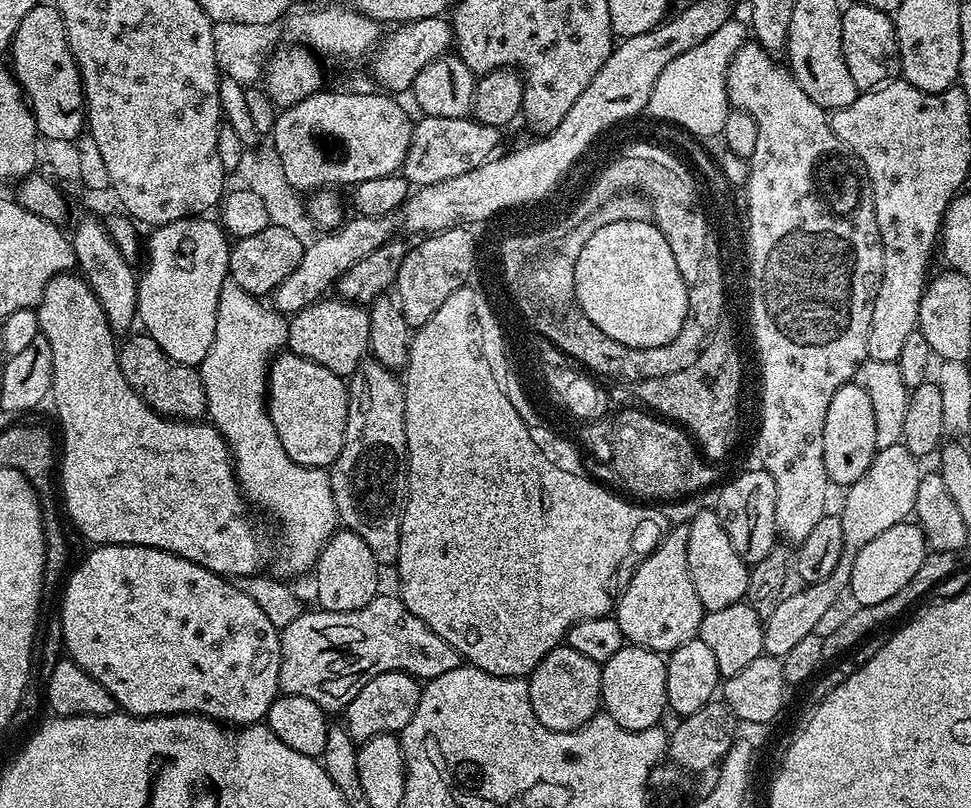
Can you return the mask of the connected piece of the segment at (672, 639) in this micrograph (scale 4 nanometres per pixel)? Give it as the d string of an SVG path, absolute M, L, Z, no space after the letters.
M680 526L667 533L635 574L624 585L614 609L625 641L649 648L651 652L671 653L672 649L697 639L705 610L690 578L690 562L686 562L688 529Z

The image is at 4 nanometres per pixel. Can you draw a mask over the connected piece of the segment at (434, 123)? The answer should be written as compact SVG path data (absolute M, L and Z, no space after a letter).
M421 115L419 119L413 123L410 150L406 150L402 169L409 185L421 188L434 182L446 182L446 178L458 178L458 174L466 174L497 155L501 129L486 126L468 116L438 118Z

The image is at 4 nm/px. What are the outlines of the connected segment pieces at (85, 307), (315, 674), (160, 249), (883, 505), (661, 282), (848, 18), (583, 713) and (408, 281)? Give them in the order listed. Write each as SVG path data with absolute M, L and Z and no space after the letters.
M70 271L70 272L63 272L63 273L62 273L62 274L58 274L58 275L57 275L57 276L55 276L55 277L54 277L54 278L50 278L50 282L46 282L46 290L45 290L45 291L44 291L44 296L43 296L43 298L42 298L42 299L41 299L41 300L40 300L40 303L39 303L39 305L38 305L38 307L37 307L37 308L36 308L36 309L35 309L35 314L36 314L36 317L37 317L37 318L38 318L38 322L39 322L39 323L40 323L40 335L41 335L41 336L44 336L44 337L45 337L45 338L46 338L46 342L50 342L50 354L51 354L51 355L52 355L52 391L51 391L51 393L50 393L50 404L53 404L53 406L54 406L54 407L56 407L56 416L57 416L57 418L58 418L58 419L60 419L60 428L61 428L61 430L62 430L62 431L64 431L64 452L63 452L63 448L62 448L62 451L61 451L61 452L60 452L60 453L59 453L59 456L58 456L58 473L59 473L59 472L60 472L60 484L59 484L59 480L58 480L58 488L59 488L59 491L60 491L60 488L61 488L61 490L62 490L62 491L64 491L64 504L63 504L63 503L62 503L62 508L63 508L63 511L64 511L64 512L65 512L65 513L66 513L66 516L67 516L67 519L68 519L68 520L69 520L69 521L70 521L70 524L71 524L71 520L70 520L70 519L72 519L72 524L73 524L73 526L74 526L74 527L76 527L76 528L77 528L77 530L78 530L78 531L80 531L80 532L81 532L81 534L82 534L82 535L84 535L84 536L85 536L85 538L86 538L86 539L88 539L88 540L93 540L93 541L92 541L92 542L91 542L91 543L92 543L92 544L93 544L93 545L96 545L96 546L99 546L99 545L102 545L102 544L133 544L133 545L134 545L134 546L146 546L146 547L147 547L147 548L157 548L157 549L158 549L158 550L166 550L166 551L167 551L167 552L169 552L169 553L170 553L170 554L178 554L178 555L179 555L179 556L181 556L181 557L182 557L182 558L186 558L186 559L187 559L187 560L189 560L189 561L190 561L190 562L194 562L194 563L195 563L195 564L197 564L197 565L198 565L198 566L202 566L202 567L203 567L203 568L205 568L205 569L206 569L206 570L210 570L210 571L211 571L211 572L217 572L217 574L218 574L218 575L220 575L220 576L222 576L222 577L225 577L225 578L239 578L239 577L242 577L242 576L255 576L255 575L257 575L257 573L259 573L259 572L260 572L260 571L261 571L261 569L263 569L263 568L260 568L260 567L262 567L262 566L263 566L263 564L264 564L264 548L263 548L263 546L262 546L262 545L260 545L260 536L259 536L259 534L258 534L258 533L256 533L256 528L255 528L255 526L254 526L254 525L252 525L252 520L251 520L251 518L250 518L250 517L248 517L248 511L250 511L250 508L249 508L249 505L248 505L248 504L247 504L247 503L246 503L246 501L245 501L245 499L244 499L244 494L243 494L243 492L241 492L241 491L240 491L240 484L239 484L239 482L238 482L238 481L237 481L237 480L236 480L236 470L235 470L235 467L234 467L234 465L233 465L233 463L232 463L232 454L231 454L231 452L229 452L229 451L228 451L228 443L227 443L227 442L226 442L226 441L225 441L225 440L224 440L224 436L223 436L223 434L222 434L222 433L221 433L221 432L219 432L219 430L217 430L217 429L216 429L216 426L215 426L215 424L213 424L213 423L211 423L211 422L193 422L193 421L190 421L190 420L174 420L174 419L171 419L171 418L169 418L169 417L166 417L166 416L162 416L162 415L160 415L160 413L159 413L159 412L155 412L155 411L154 411L154 409L153 409L153 408L152 408L152 407L150 407L150 406L149 406L149 404L148 404L148 403L146 403L146 401L145 401L145 400L143 400L143 398L142 398L142 397L141 397L141 396L140 396L140 395L138 395L138 394L137 394L137 393L136 393L136 392L135 392L135 390L134 390L134 389L133 389L133 388L132 388L132 387L130 387L130 385L129 385L129 384L128 384L128 383L127 383L127 382L126 382L126 378L125 378L125 377L124 377L124 375L123 375L123 374L122 374L122 370L121 370L121 369L120 369L120 367L119 367L119 366L118 366L118 362L117 362L117 361L116 361L116 353L117 353L117 351L118 351L118 340L117 340L117 337L116 337L116 336L115 336L115 335L114 335L114 333L113 333L113 330L112 330L112 328L111 328L111 326L110 326L110 325L108 325L108 323L107 323L107 322L106 322L106 314L105 314L105 313L104 313L104 311L103 311L103 310L102 310L102 306L101 306L101 305L100 305L100 303L99 303L99 302L98 302L98 298L97 298L97 297L96 297L96 295L95 295L95 294L94 294L94 290L90 290L90 286L89 286L89 285L88 285L88 281L87 281L87 280L85 280L85 279L84 279L84 277L83 277L83 276L81 276L81 275L79 275L79 274L77 274L77 273L76 273L76 272L75 272L75 271Z
M377 594L362 610L349 612L316 612L301 611L290 626L280 632L280 690L286 696L310 698L325 713L339 713L348 707L348 701L355 698L358 690L370 682L370 678L378 678L378 674L387 672L405 672L421 682L438 678L438 674L446 674L460 667L462 657L446 638L438 638L422 618L414 618L410 610L401 602L399 595L384 596Z
M189 218L179 220L178 222L170 222L169 224L161 224L151 229L152 237L149 238L148 244L146 240L146 252L148 248L148 269L143 273L139 273L136 281L136 315L138 317L139 327L150 338L154 338L154 342L158 342L158 346L162 346L162 350L170 358L174 358L174 362L182 362L183 364L191 364L199 366L206 358L206 354L210 350L210 346L214 342L214 326L216 325L216 315L218 314L218 294L222 290L225 280L229 279L228 275L228 253L230 251L230 240L219 223L212 218Z
M901 443L892 448L877 451L870 462L870 470L862 474L858 482L847 485L844 505L838 509L842 522L842 558L838 566L822 582L801 587L801 592L785 595L778 606L764 620L764 655L783 658L790 654L793 646L798 646L802 638L813 635L816 627L824 620L824 615L836 604L840 595L849 591L852 582L854 558L862 546L868 545L878 534L890 530L890 526L905 523L915 513L914 498L918 498L918 482L922 475L918 458L910 454Z
M619 220L598 229L578 255L575 289L577 302L586 318L590 318L590 322L594 322L602 334L627 348L666 346L674 342L688 317L686 282L682 282L682 274L670 251L670 242L666 242L655 225L644 221Z
M856 2L849 8L847 5L842 11L842 54L858 90L879 88L881 84L897 79L901 75L900 51L893 17L863 2Z
M561 646L550 650L546 658L535 668L532 675L527 677L530 690L530 706L534 706L534 714L542 726L546 726L555 732L573 732L581 728L586 722L590 722L602 708L600 699L600 670L601 665L594 663L590 658L578 654L578 650L567 646Z
M464 226L433 232L405 251L394 293L409 329L415 330L430 322L430 318L434 318L434 310L438 310L438 306L442 306L442 302L446 302L446 298L460 288L459 282L467 276L471 256L478 251L475 238L468 232L471 231Z

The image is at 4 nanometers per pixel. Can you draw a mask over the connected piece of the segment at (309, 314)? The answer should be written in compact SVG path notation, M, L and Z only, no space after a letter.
M321 298L314 301L310 306L291 313L288 320L287 351L298 354L310 362L318 362L318 366L326 366L334 374L342 377L350 377L354 370L369 355L368 339L370 338L370 318L368 308L359 304L350 304L339 298Z

